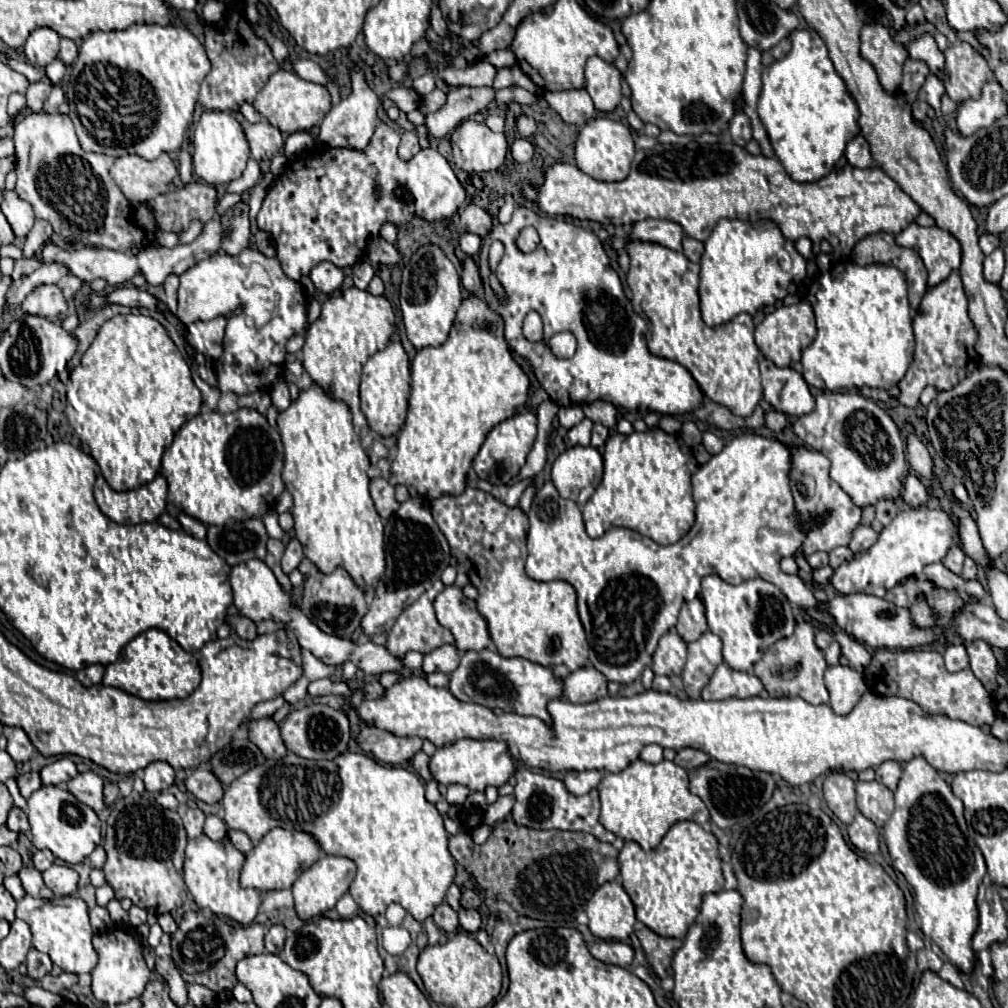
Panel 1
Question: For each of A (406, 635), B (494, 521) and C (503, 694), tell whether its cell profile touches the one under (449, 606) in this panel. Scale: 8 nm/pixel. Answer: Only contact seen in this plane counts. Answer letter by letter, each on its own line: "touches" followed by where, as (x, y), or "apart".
A: touches (437, 617)
B: touches (485, 622)
C: touches (475, 650)

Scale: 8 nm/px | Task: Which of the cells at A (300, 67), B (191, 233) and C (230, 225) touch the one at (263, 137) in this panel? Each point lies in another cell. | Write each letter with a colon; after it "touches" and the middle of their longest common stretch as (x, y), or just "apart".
A: apart
B: apart
C: apart

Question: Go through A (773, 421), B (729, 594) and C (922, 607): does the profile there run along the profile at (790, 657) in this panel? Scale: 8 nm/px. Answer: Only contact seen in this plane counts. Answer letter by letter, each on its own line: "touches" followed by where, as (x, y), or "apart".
A: apart
B: touches (773, 644)
C: apart

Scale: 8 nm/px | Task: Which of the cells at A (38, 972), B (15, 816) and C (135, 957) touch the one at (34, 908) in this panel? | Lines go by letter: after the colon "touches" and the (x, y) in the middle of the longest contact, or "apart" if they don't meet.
A: touches (45, 954)
B: apart
C: touches (95, 951)

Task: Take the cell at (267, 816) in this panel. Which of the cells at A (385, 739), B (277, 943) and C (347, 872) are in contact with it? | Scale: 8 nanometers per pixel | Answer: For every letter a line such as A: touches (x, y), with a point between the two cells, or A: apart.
A: touches (381, 763)
B: apart
C: touches (347, 858)

